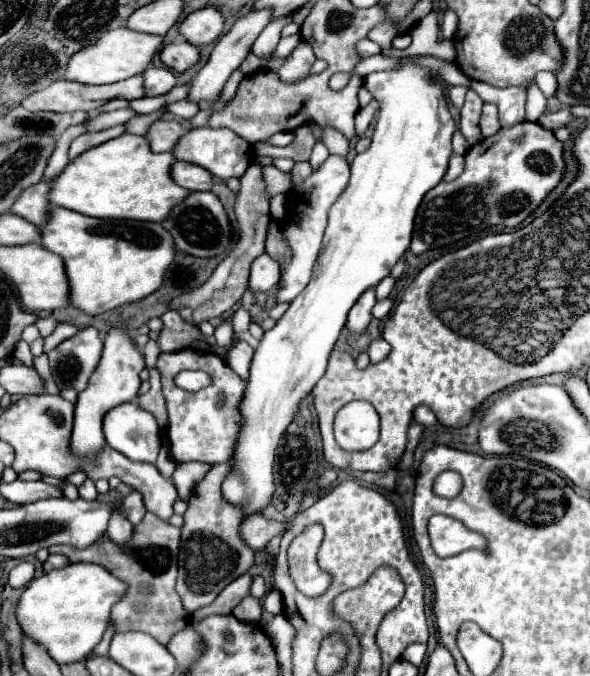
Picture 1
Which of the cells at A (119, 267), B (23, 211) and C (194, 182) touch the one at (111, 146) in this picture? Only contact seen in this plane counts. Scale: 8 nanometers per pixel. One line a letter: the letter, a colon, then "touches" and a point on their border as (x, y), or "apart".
A: touches (104, 218)
B: touches (49, 194)
C: touches (174, 179)

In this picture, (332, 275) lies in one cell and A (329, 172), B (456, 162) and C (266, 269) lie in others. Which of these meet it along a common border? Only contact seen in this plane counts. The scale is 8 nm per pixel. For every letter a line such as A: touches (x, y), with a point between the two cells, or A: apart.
A: touches (323, 236)
B: touches (447, 166)
C: apart

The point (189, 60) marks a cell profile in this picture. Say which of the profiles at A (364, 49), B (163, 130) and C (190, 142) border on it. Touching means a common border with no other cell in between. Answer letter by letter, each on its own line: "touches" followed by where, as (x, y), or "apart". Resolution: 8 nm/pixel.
A: apart
B: apart
C: apart

